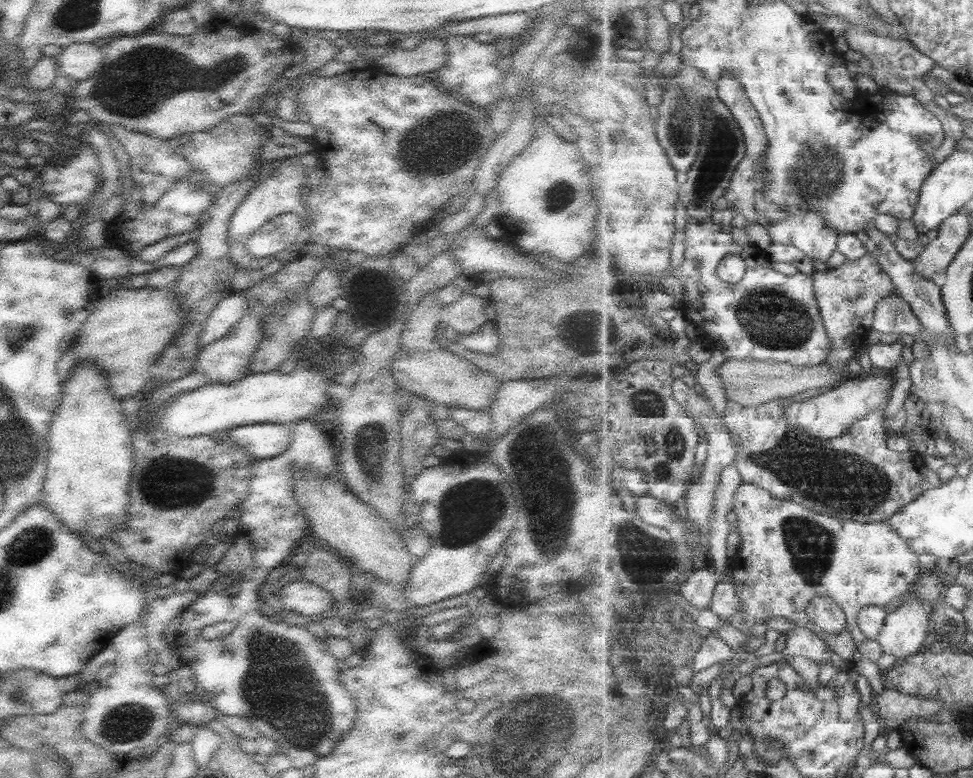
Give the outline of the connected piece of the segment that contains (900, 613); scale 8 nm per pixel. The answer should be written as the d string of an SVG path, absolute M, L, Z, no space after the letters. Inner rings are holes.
M913 598L895 612L887 610L887 618L876 639L879 641L883 652L894 656L897 663L923 650L921 644L927 640L928 630L931 628L931 610L925 608L923 602Z

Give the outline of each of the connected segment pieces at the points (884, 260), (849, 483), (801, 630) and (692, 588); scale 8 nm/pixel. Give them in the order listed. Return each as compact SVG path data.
M889 237L879 243L874 254L877 261L881 264L883 271L891 277L895 292L909 305L909 309L917 315L925 331L927 331L931 337L953 339L953 330L951 330L951 324L949 324L949 318L948 315L945 314L945 306L943 305L942 287L925 279L925 276L921 276L920 272L917 272L916 264L913 261L903 258L900 251L896 249L896 243L890 240Z
M798 395L788 400L779 398L769 404L751 407L742 407L728 400L725 423L734 440L740 444L736 467L744 483L760 486L777 498L801 503L817 514L871 523L895 516L925 491L943 485L937 473L925 466L922 456L911 450L898 452L890 449L892 439L885 428L883 411L870 413L840 437L822 439L801 433L785 418L787 404L797 400L800 400Z
M794 625L785 634L786 645L783 649L785 659L792 656L804 656L817 664L829 660L831 647L827 647L827 643L817 636L816 629Z
M697 568L687 577L680 593L695 608L707 609L713 600L715 589L720 581L712 568Z

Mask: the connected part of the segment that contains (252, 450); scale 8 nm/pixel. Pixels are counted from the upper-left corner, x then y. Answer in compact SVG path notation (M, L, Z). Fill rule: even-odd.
M259 423L257 425L247 425L247 426L238 426L227 432L221 433L225 434L225 438L233 441L235 445L241 445L245 450L249 451L250 456L253 459L264 459L273 458L276 454L281 454L289 443L292 441L292 425L278 425L278 424L269 424L269 423Z

